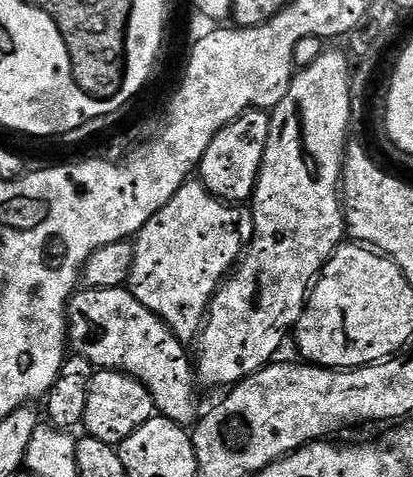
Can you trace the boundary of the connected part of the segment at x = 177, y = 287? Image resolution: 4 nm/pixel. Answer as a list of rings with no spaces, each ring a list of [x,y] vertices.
[[[187,181],[134,239],[131,294],[157,315],[180,342],[194,343],[203,329],[211,297],[243,257],[254,231],[255,221],[246,205],[222,202],[202,182]]]

